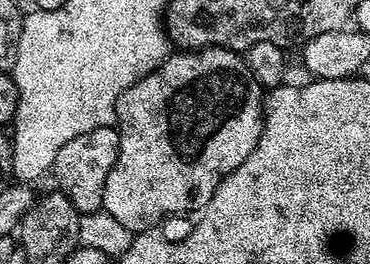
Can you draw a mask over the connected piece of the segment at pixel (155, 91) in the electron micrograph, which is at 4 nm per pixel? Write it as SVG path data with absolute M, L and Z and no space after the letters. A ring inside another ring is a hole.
M196 49L193 51L178 51L167 57L166 62L158 69L152 70L148 75L144 75L132 87L124 91L118 100L118 120L116 128L120 135L120 151L108 179L104 183L104 199L102 209L108 215L126 227L134 235L153 230L153 225L161 223L165 217L174 217L177 213L190 213L201 211L206 208L207 203L212 199L216 187L225 179L229 173L236 171L240 163L248 159L250 150L260 139L262 134L262 123L264 120L264 89L258 81L248 72L247 62L233 49Z

